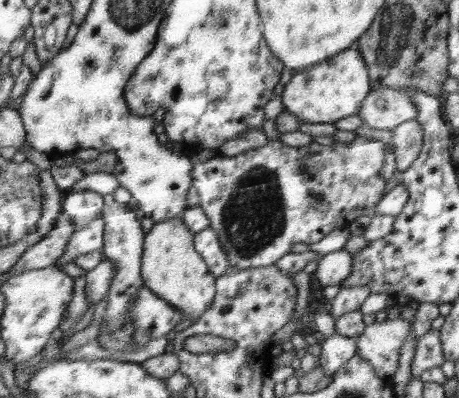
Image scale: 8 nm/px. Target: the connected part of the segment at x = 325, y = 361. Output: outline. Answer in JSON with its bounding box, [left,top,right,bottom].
[319,331,356,375]

